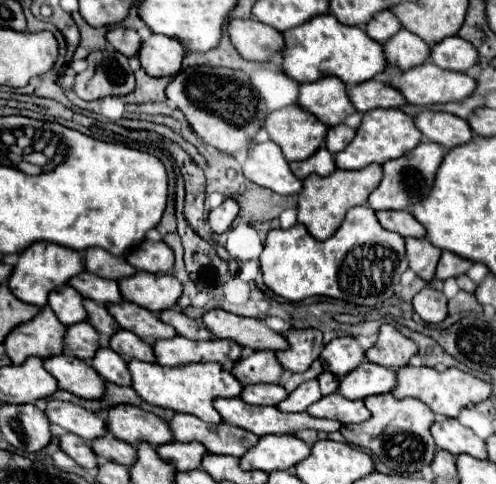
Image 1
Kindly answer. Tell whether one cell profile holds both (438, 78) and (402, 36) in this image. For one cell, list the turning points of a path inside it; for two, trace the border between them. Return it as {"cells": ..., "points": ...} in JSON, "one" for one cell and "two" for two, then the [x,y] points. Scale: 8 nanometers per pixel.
{"cells":"two","points":[[393,67],[398,66],[399,70],[407,71],[408,69],[411,69],[412,67],[417,67],[419,64],[424,63],[424,61],[429,60]]}

